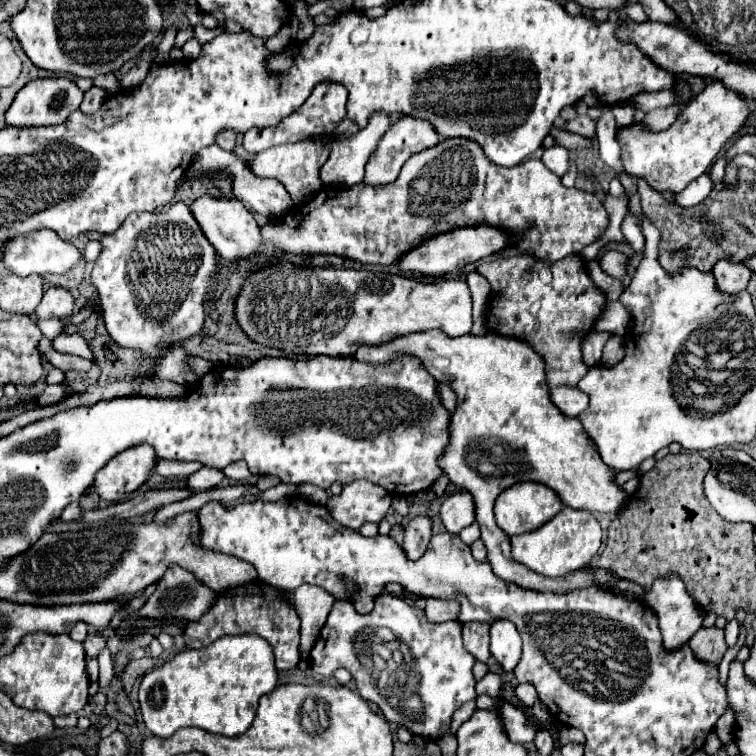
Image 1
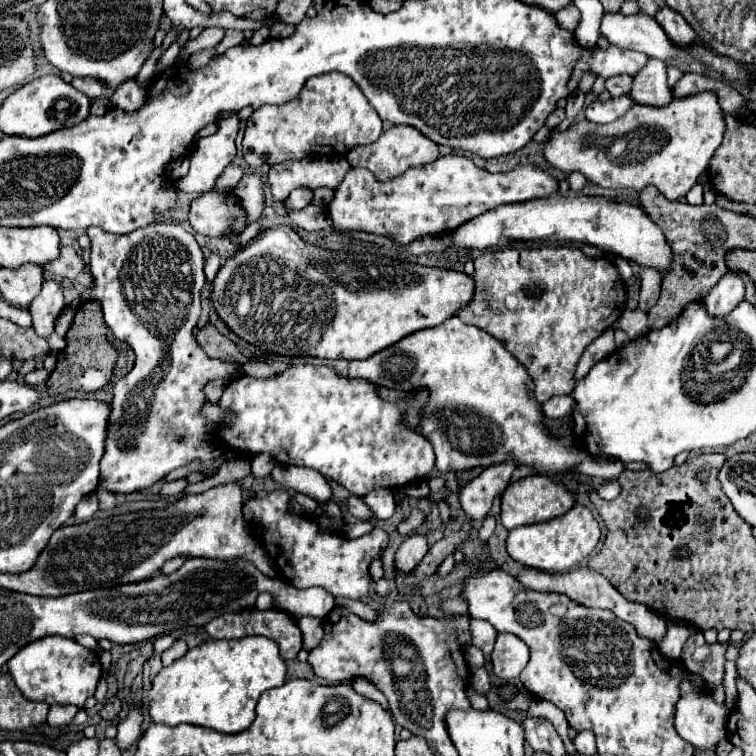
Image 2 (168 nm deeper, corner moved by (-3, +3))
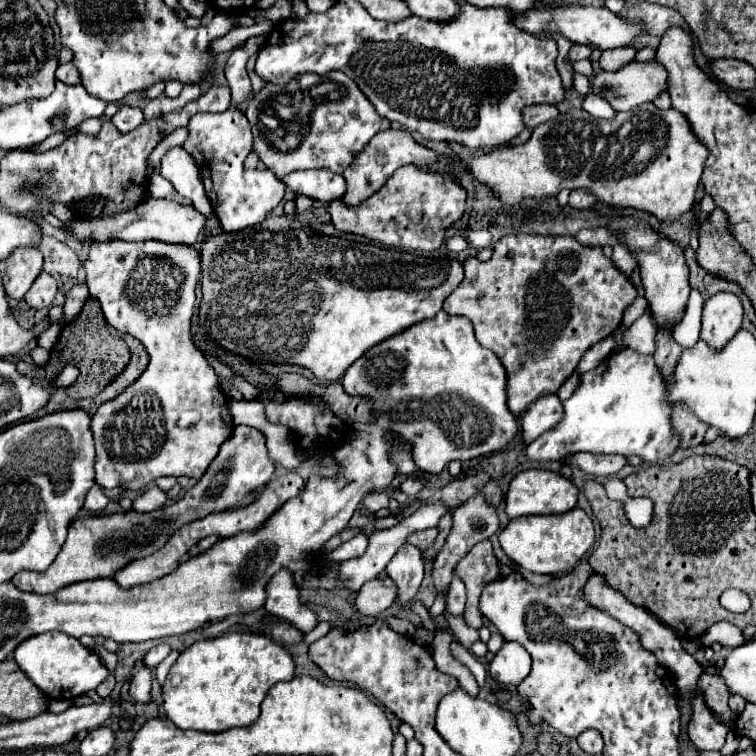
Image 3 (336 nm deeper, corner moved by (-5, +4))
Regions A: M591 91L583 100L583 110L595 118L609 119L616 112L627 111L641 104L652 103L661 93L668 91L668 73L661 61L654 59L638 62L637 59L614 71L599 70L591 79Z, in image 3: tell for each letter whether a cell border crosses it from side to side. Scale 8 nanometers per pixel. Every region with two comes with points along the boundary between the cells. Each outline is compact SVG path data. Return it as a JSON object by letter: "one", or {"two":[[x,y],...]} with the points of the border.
{"A":{"two":[[591,91],[600,95],[615,112]]}}

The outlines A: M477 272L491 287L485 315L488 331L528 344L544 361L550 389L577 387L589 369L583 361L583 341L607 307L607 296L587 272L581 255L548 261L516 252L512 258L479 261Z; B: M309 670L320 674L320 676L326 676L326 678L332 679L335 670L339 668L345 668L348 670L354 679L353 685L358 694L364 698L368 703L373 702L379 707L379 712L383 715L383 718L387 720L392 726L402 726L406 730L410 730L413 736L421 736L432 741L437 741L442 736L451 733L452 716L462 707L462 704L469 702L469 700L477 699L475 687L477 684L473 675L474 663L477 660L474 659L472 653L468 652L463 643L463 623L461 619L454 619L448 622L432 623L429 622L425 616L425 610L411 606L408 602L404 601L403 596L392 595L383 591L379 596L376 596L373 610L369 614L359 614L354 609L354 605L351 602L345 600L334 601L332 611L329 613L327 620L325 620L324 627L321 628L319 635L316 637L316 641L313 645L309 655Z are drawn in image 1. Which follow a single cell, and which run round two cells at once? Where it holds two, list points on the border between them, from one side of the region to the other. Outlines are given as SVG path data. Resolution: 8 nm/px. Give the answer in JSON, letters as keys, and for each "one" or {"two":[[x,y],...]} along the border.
{"A":"one","B":"one"}

